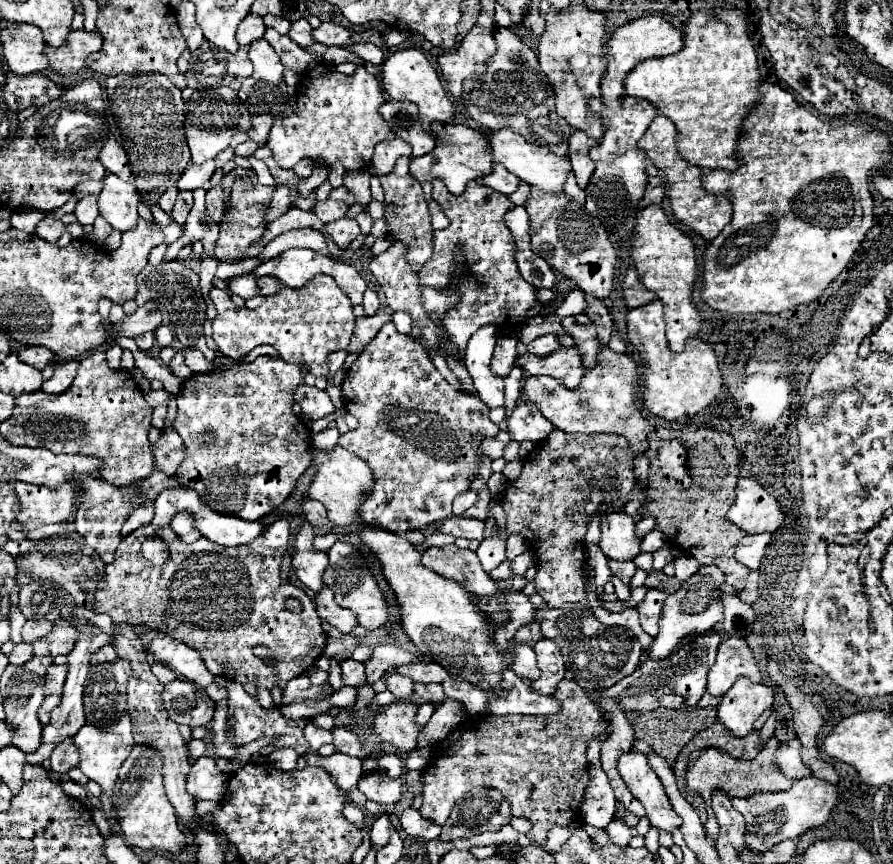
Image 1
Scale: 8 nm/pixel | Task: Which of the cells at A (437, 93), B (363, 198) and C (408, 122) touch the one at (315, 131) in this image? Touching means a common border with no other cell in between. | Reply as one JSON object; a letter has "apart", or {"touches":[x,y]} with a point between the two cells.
{"A":{"touches":[381,87]},"B":{"touches":[357,170]},"C":{"touches":[384,120]}}

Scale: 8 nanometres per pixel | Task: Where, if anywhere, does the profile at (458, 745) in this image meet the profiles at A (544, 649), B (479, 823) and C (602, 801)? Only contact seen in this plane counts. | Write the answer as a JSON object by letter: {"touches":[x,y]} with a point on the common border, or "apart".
{"A":{"touches":[556,685]},"B":{"touches":[484,787]},"C":{"touches":[588,775]}}

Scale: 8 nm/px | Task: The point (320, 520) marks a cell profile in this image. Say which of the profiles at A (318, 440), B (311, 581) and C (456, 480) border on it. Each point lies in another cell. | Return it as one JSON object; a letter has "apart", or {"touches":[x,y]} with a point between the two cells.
{"A":"apart","B":{"touches":[311,528]},"C":"apart"}

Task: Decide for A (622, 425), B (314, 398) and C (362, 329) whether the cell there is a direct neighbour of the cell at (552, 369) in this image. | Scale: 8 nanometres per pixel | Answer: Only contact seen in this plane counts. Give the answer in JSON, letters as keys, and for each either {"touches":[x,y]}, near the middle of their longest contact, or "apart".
{"A":{"touches":[558,380]},"B":"apart","C":"apart"}

